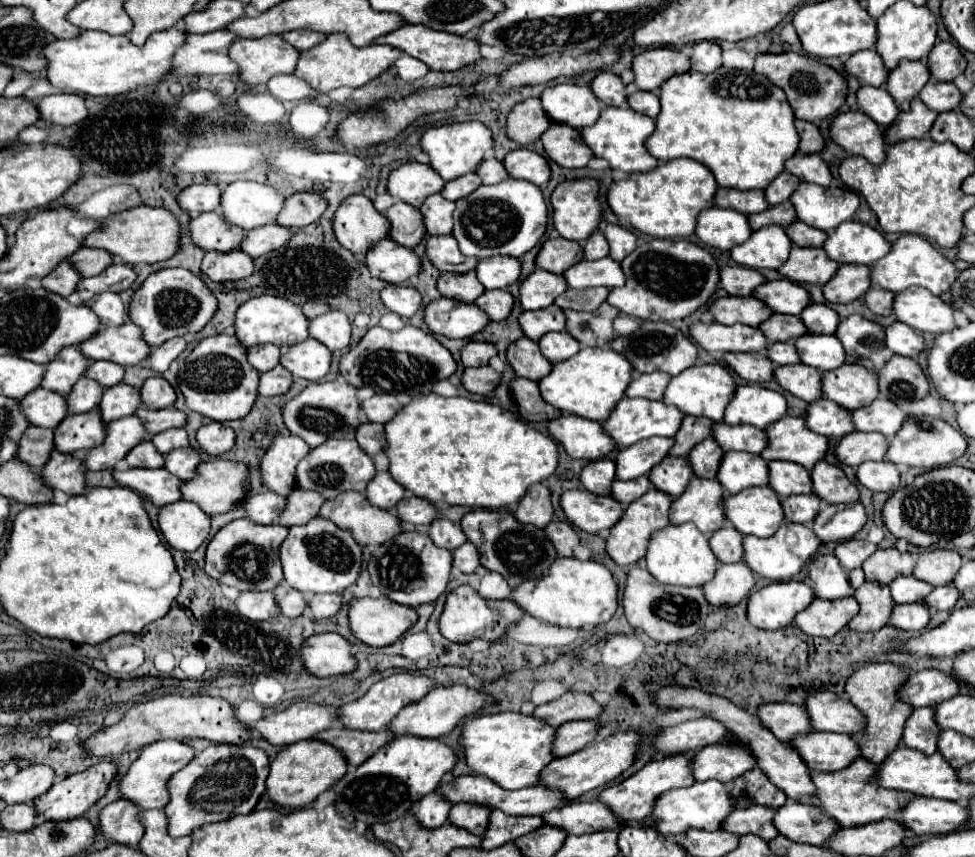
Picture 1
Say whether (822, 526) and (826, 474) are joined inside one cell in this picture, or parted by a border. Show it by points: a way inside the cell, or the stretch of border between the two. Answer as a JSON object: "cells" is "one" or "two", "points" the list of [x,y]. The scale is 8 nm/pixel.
{"cells":"two","points":[[823,504],[852,504],[853,502],[859,501]]}

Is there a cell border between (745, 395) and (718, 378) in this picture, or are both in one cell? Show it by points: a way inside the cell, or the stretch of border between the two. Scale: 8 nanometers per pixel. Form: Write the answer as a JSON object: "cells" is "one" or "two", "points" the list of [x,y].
{"cells":"two","points":[[723,421],[725,408],[727,407],[727,404],[729,404],[729,402],[731,401],[731,398],[735,393],[736,386]]}

